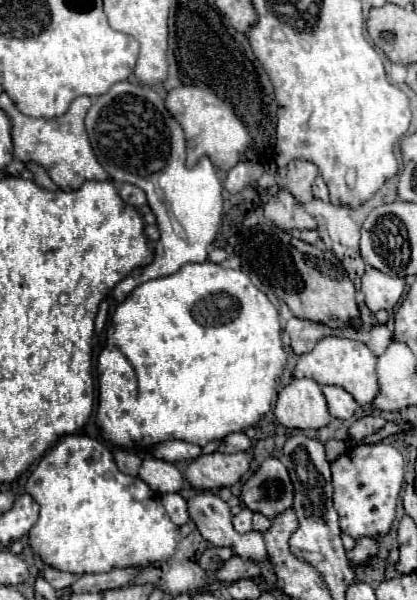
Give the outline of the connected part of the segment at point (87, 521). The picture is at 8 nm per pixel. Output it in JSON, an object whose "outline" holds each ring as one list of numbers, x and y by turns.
{"outline":[[65,435,35,467,25,485,27,493,39,503,41,513,29,531,29,547,41,555,41,561,69,573,103,573,111,567,147,567,165,561,181,539,179,527,169,519,161,495,151,491,139,477,125,475,117,469,113,453,97,439,87,435]]}

